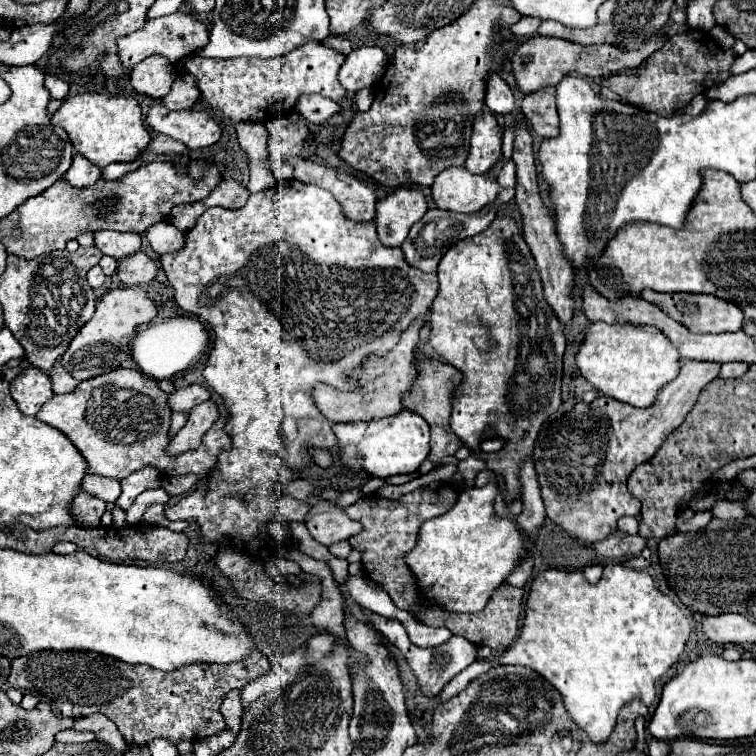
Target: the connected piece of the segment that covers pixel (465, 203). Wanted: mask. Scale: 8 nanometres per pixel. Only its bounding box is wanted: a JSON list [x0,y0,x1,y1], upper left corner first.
[432,168,498,212]

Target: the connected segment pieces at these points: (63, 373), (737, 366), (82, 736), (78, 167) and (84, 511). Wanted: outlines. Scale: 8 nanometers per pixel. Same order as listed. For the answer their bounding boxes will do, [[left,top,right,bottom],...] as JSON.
[[48,364,78,394],[720,362,750,378],[56,730,96,742],[64,154,102,188],[70,492,106,526]]

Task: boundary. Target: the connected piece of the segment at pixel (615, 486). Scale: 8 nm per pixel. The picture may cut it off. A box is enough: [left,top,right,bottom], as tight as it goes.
[532,358,722,542]

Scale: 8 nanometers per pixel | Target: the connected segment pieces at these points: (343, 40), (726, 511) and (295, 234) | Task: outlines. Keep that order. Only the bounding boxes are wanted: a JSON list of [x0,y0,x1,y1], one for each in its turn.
[[332,36,352,56],[710,500,746,520],[158,180,438,556]]

